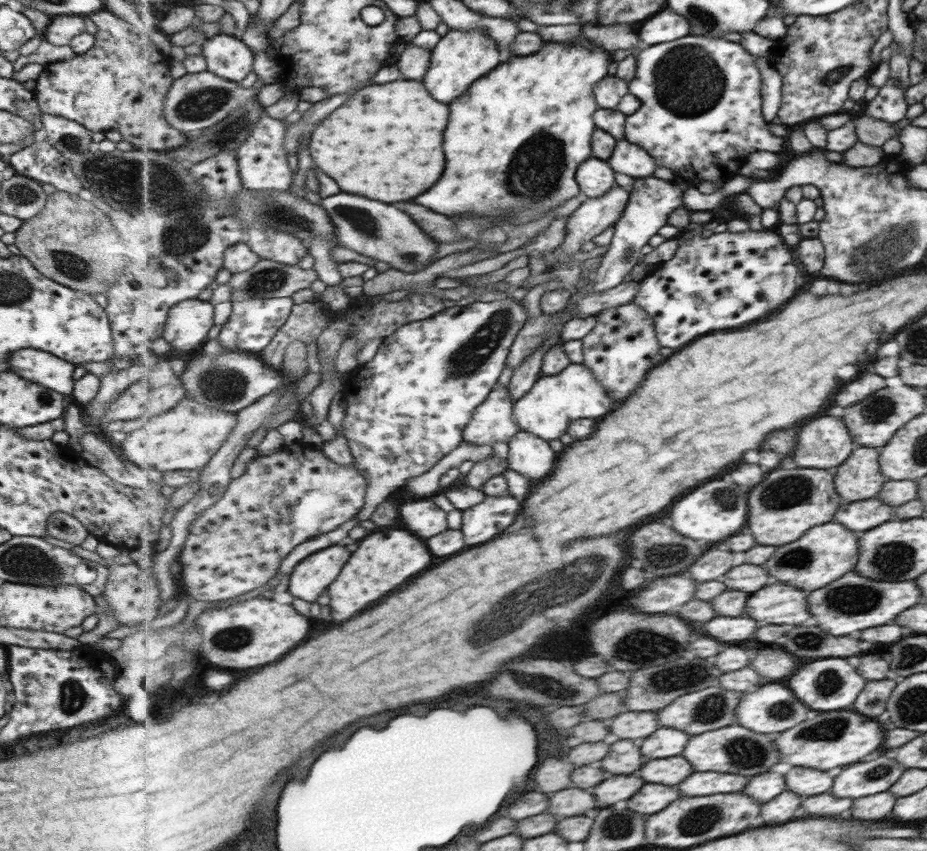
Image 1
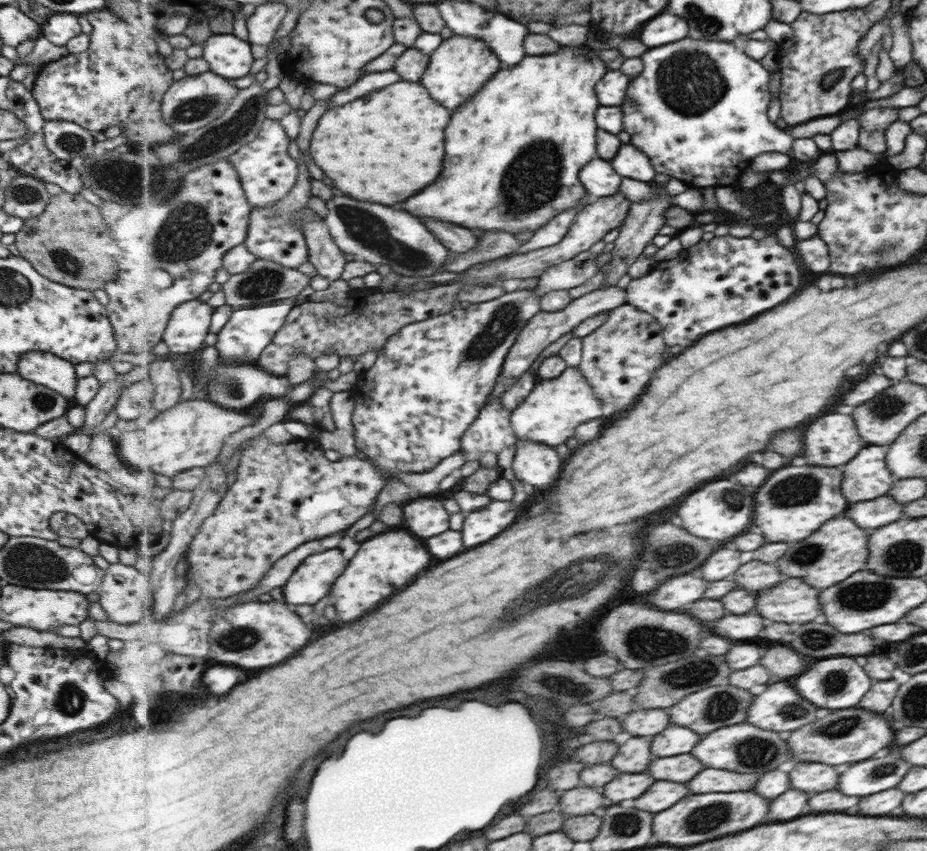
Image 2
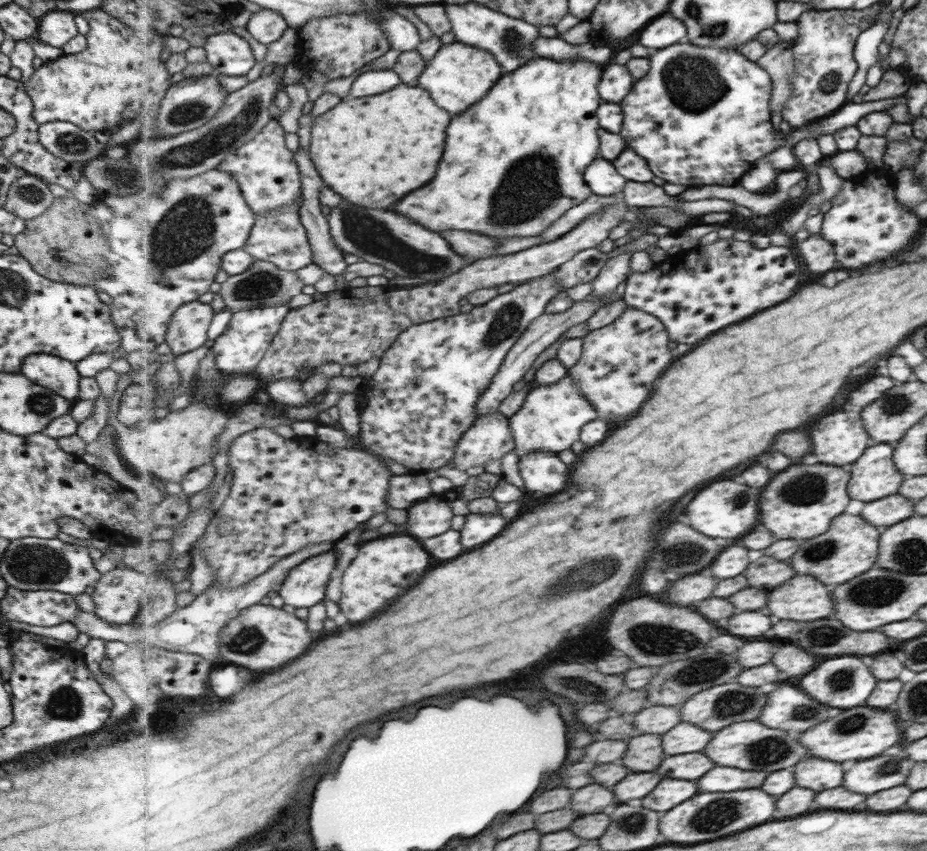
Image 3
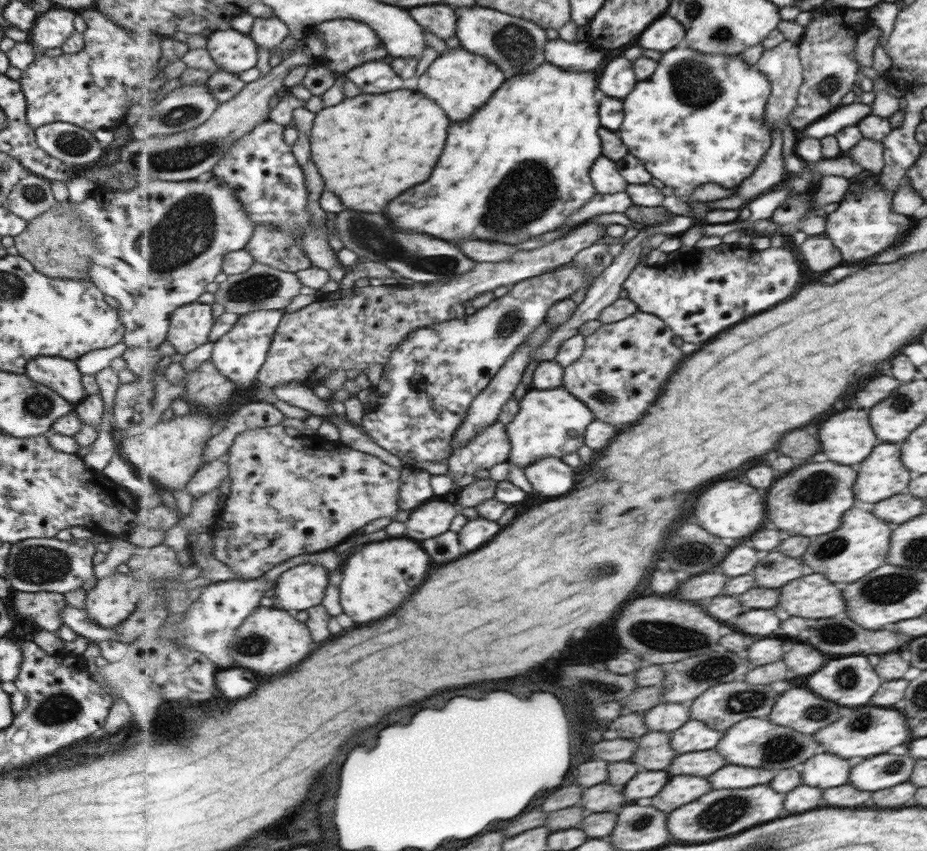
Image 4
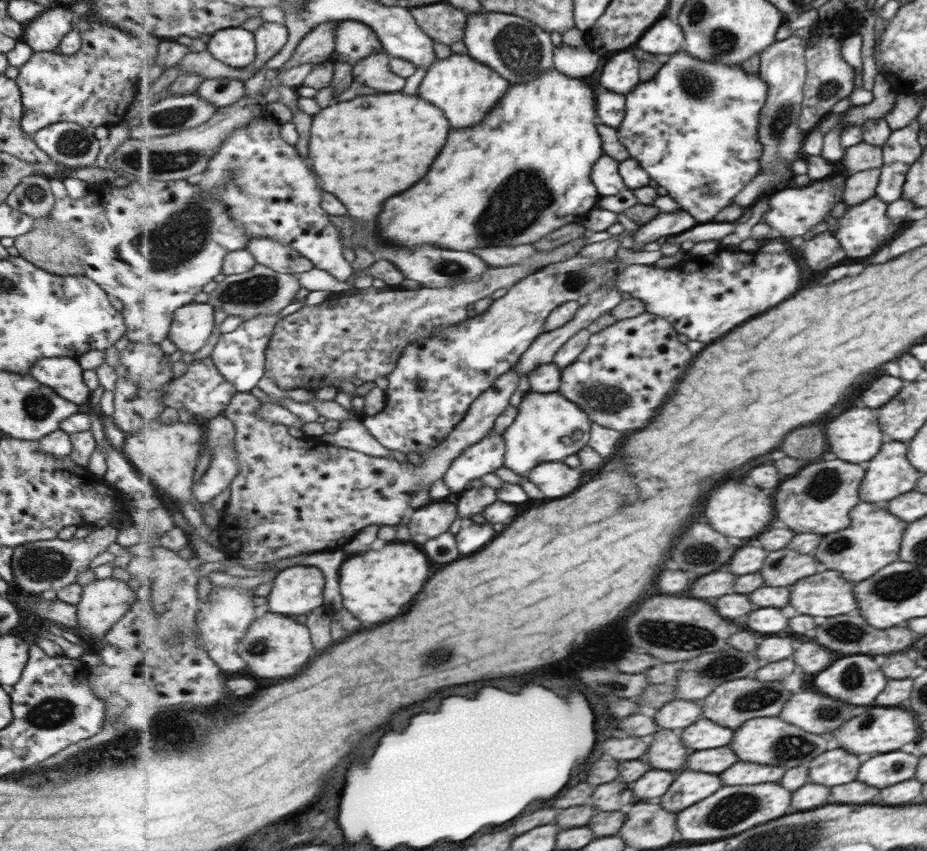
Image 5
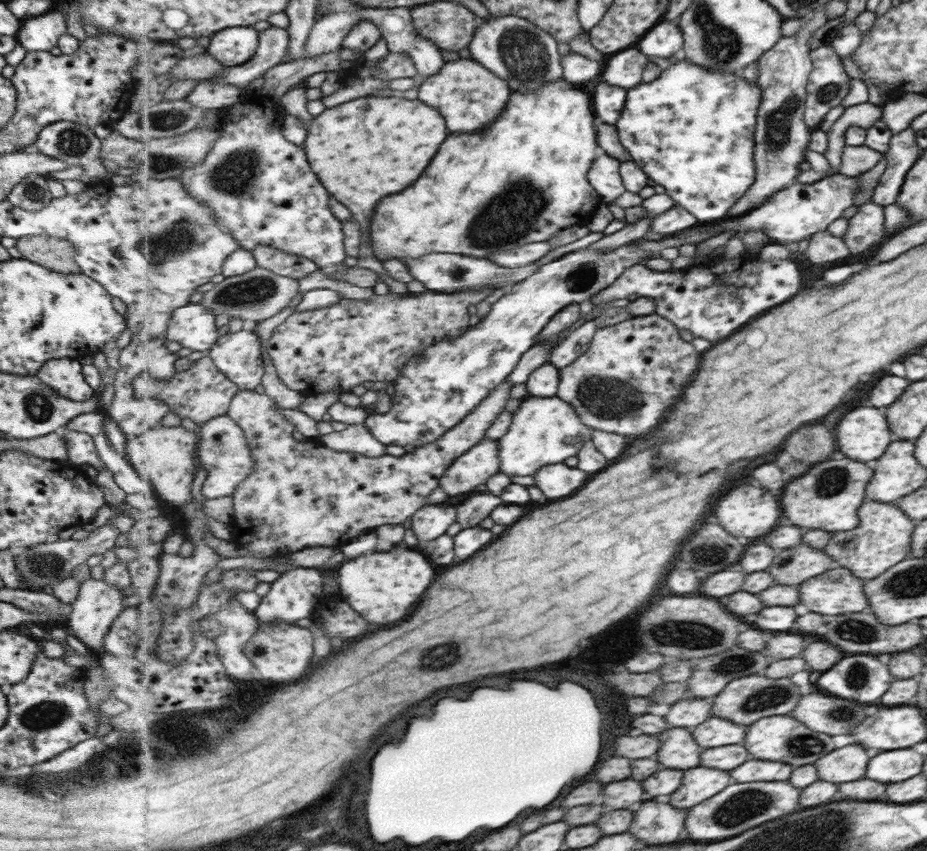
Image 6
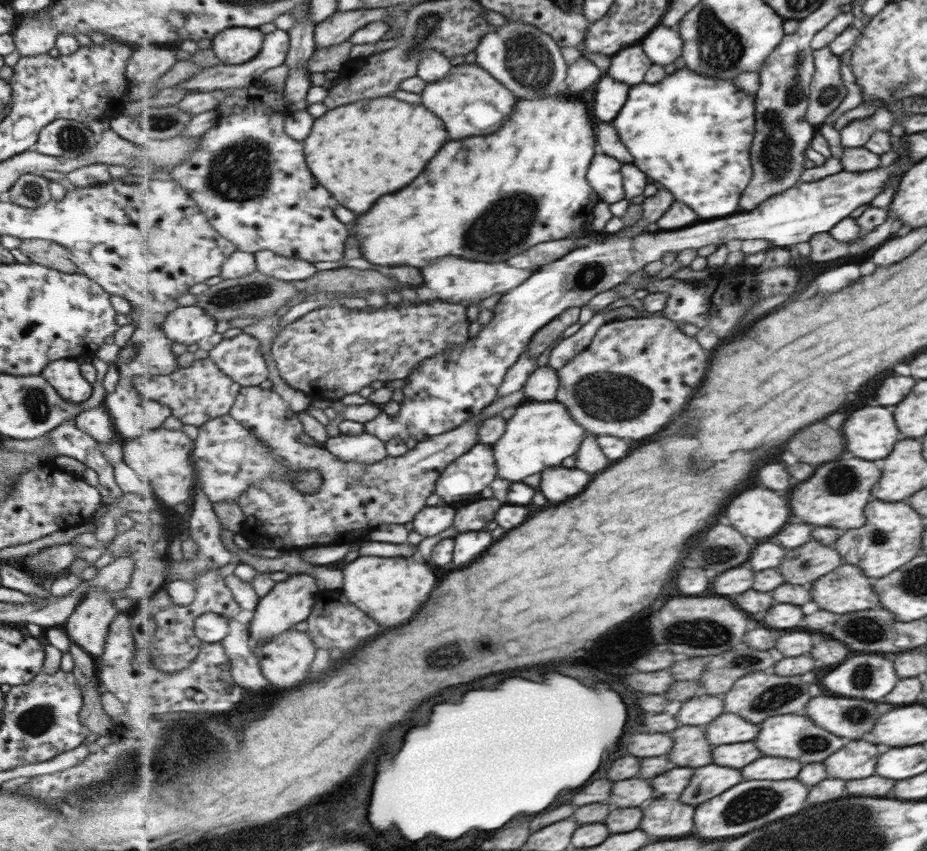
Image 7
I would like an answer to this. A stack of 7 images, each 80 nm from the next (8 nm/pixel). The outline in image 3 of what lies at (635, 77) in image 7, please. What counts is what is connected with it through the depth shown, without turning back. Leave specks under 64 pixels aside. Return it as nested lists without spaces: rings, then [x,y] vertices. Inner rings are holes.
[[[611,63],[607,65],[604,77],[601,79],[601,98],[606,102],[621,103],[631,93],[635,82],[637,79],[626,64]]]

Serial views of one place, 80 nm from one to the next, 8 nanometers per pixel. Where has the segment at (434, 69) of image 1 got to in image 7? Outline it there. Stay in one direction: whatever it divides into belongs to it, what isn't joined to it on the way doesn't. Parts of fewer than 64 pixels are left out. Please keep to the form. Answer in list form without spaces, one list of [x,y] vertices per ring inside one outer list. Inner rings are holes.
[[[473,63],[455,65],[449,74],[430,82],[420,94],[425,106],[433,110],[439,118],[443,118],[445,126],[449,126],[449,136],[453,140],[461,140],[467,136],[485,136],[499,130],[505,120],[515,113],[518,98],[500,80],[488,70]]]

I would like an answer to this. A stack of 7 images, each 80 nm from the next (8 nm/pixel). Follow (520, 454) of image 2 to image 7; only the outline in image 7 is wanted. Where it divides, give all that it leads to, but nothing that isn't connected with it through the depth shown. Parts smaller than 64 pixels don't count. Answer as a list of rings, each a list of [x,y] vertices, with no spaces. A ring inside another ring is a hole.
[[[549,468],[543,472],[541,480],[541,492],[551,502],[567,502],[569,496],[577,496],[587,488],[587,484],[593,480],[591,474],[577,470],[577,468]]]

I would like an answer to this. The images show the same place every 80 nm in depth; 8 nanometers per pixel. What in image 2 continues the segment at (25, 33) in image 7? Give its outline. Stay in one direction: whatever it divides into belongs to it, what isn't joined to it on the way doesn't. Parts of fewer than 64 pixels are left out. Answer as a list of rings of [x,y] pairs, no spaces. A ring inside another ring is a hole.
[[[51,13],[40,25],[40,37],[55,46],[65,45],[81,33],[77,15],[73,13]]]

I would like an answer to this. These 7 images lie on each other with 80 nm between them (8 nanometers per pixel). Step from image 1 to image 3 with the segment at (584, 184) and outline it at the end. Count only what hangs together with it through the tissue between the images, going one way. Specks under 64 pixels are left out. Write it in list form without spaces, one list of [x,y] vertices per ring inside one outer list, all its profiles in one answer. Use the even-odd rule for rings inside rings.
[[[599,156],[585,173],[585,180],[599,196],[613,196],[623,194],[627,178],[622,176],[612,161]]]

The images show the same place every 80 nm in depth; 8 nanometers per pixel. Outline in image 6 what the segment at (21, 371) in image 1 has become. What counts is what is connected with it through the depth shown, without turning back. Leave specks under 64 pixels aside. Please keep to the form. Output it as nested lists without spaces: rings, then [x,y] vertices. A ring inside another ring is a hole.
[[[55,358],[47,360],[41,370],[35,374],[43,384],[51,386],[59,396],[74,401],[84,402],[94,394],[81,375],[81,367],[76,359]]]

